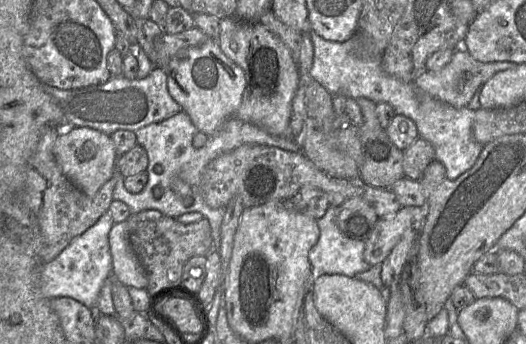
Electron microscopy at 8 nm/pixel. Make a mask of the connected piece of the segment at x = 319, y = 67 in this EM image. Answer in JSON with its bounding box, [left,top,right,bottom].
[310,32,483,180]

